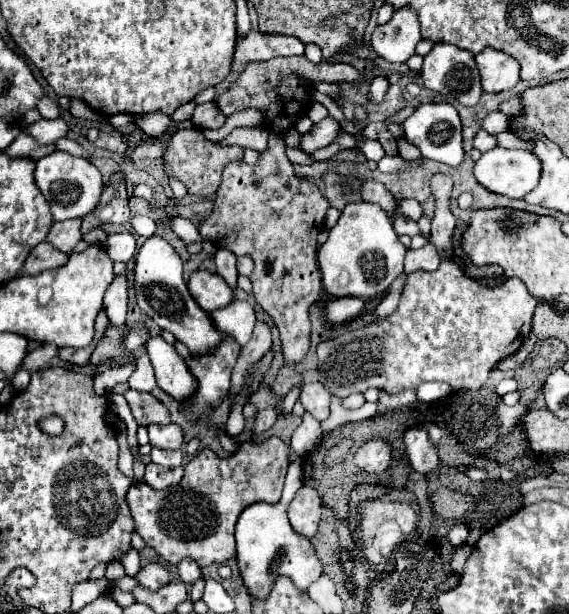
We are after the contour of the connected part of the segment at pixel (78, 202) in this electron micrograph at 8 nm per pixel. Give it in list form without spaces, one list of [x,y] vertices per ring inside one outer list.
[[[55,151],[39,159],[35,169],[35,181],[37,181],[37,187],[41,187],[45,199],[49,201],[55,221],[67,221],[67,219],[75,219],[91,213],[99,205],[99,197],[105,187],[99,169],[91,161],[73,157],[65,151]]]

